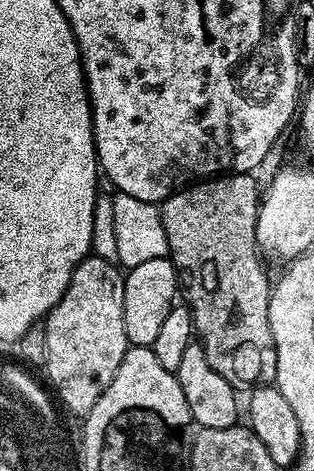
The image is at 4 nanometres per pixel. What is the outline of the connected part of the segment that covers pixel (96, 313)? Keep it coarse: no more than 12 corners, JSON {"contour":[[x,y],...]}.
{"contour":[[89,255],[42,324],[63,408],[87,415],[129,349],[124,273]]}

